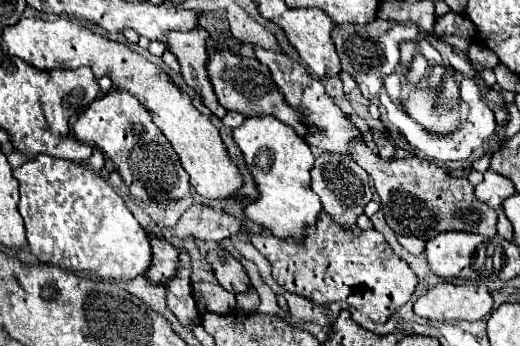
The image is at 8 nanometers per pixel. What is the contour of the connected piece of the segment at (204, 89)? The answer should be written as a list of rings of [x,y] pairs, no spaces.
[[[200,26],[190,32],[168,32],[166,50],[178,58],[180,74],[184,82],[202,96],[204,106],[218,118],[224,118],[226,110],[218,104],[218,98],[212,90],[212,84],[208,82],[208,74],[204,68],[208,58],[206,38],[208,36]]]

